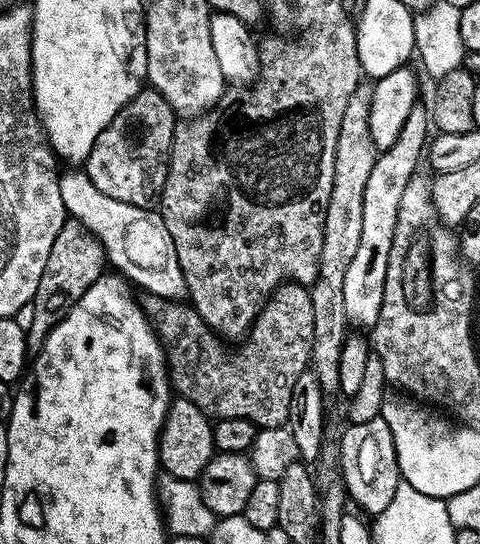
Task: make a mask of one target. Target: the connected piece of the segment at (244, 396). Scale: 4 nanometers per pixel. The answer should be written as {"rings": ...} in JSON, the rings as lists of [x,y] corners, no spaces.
{"rings":[[[288,282],[275,288],[269,302],[258,313],[248,335],[238,346],[242,347],[233,352],[224,351],[221,348],[222,340],[214,335],[209,326],[201,320],[199,313],[184,302],[160,299],[155,295],[145,295],[143,310],[153,325],[153,331],[161,343],[161,348],[165,351],[165,365],[169,368],[169,382],[172,390],[180,398],[191,401],[191,405],[199,405],[202,413],[214,420],[243,417],[259,429],[283,427],[289,423],[289,415],[293,412],[293,402],[291,401],[293,386],[310,366],[313,353],[315,313],[311,309],[308,286]]]}

